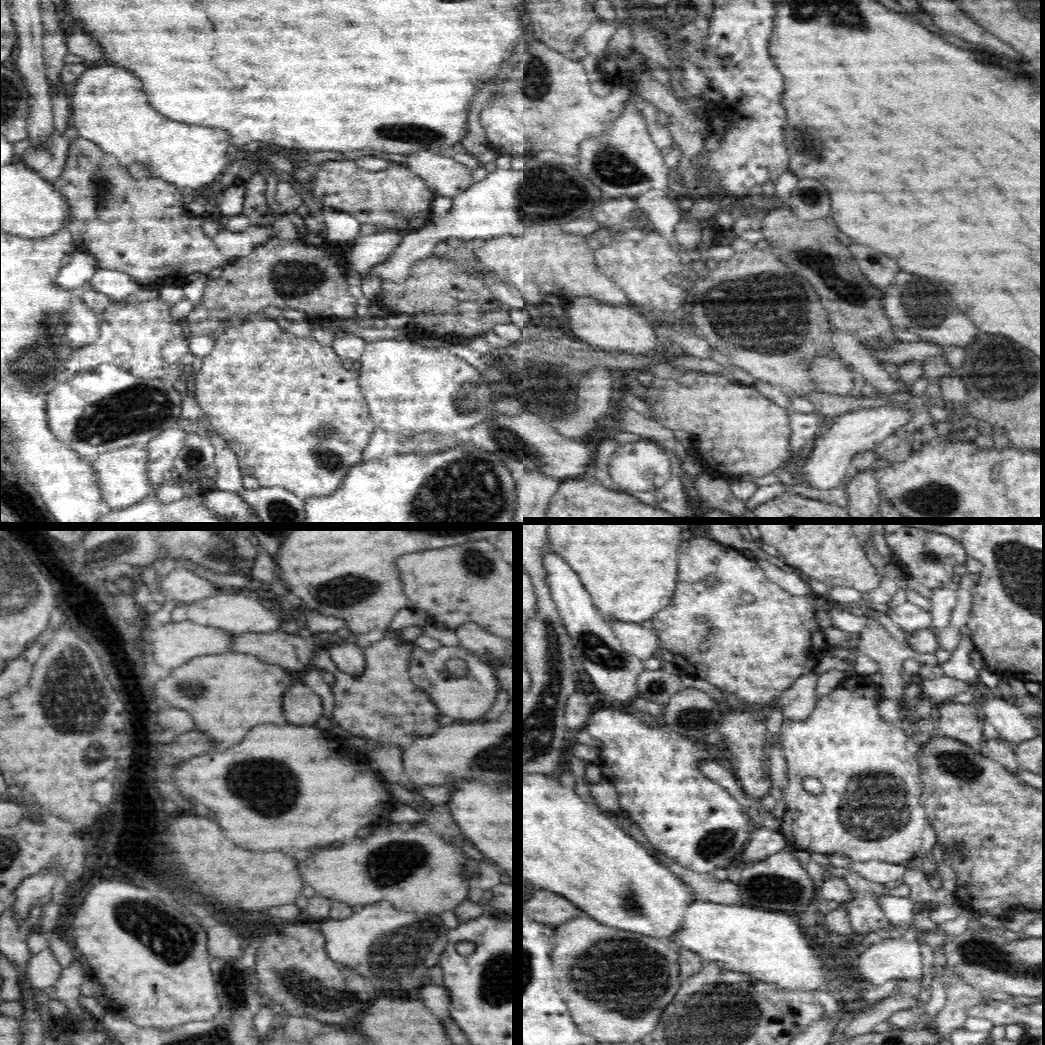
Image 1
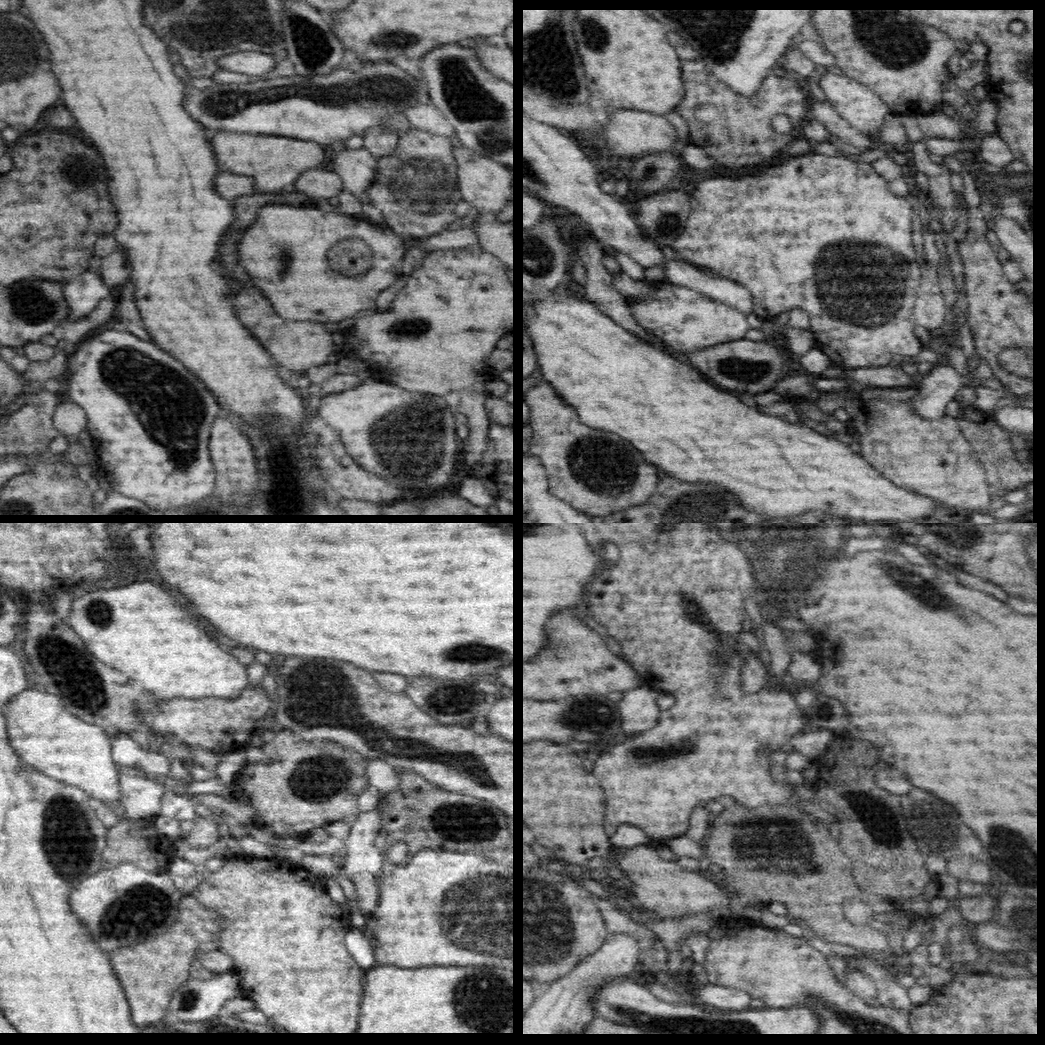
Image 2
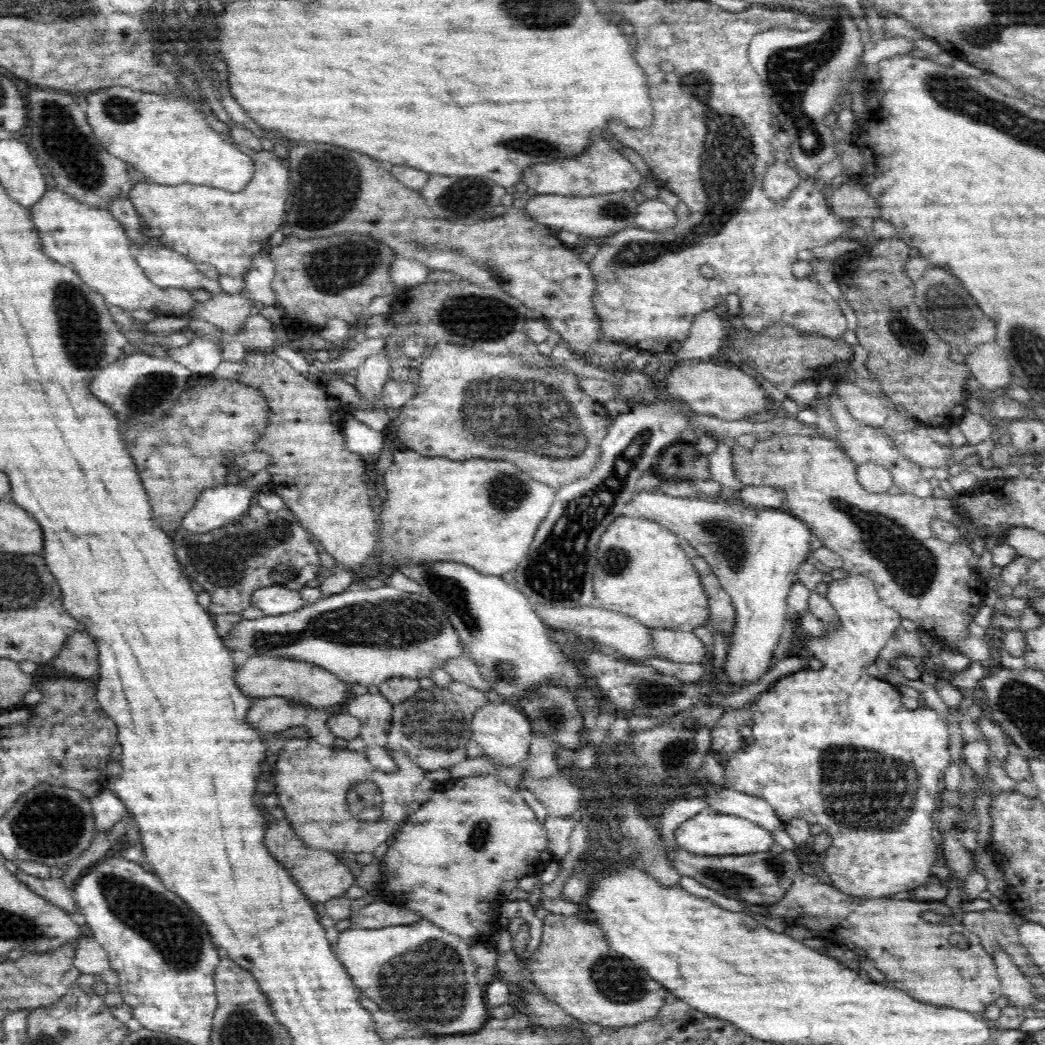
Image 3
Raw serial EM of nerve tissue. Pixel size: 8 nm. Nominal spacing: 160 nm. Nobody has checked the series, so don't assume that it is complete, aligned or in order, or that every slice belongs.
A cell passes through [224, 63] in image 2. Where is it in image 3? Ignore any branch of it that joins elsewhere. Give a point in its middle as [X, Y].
[278, 600]

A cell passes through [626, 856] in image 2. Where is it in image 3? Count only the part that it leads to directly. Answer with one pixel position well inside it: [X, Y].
[727, 393]

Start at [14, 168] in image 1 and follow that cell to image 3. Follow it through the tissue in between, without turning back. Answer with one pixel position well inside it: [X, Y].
[92, 241]

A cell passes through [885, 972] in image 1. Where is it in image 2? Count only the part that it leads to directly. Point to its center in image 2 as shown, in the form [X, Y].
[939, 385]

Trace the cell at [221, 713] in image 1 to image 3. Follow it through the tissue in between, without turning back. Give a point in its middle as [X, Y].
[303, 683]

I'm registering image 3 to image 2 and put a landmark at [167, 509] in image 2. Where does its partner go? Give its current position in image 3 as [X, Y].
[177, 1039]

